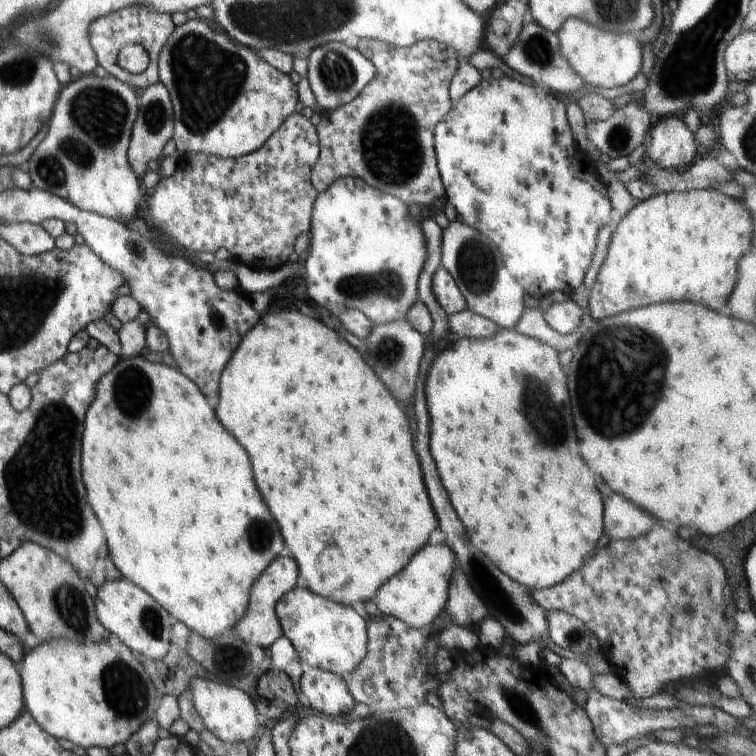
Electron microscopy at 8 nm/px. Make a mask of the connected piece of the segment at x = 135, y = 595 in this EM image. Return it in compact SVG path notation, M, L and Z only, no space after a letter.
M124 578L106 582L102 588L98 588L94 606L100 624L110 634L118 636L134 654L152 660L162 660L166 656L171 645L171 628L177 620L145 590Z

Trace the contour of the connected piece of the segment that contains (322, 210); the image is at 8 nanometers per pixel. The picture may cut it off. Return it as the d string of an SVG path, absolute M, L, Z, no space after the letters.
M339 178L320 192L311 216L310 254L305 261L305 278L310 298L328 308L334 316L342 310L362 312L373 325L404 320L408 309L419 298L418 281L428 258L426 236L420 220L411 216L408 205L395 196L384 194L361 178Z

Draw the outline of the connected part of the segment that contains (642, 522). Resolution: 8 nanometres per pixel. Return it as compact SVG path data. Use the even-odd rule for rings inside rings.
M612 494L604 500L604 533L610 541L644 537L654 522L654 516L636 508L620 494Z

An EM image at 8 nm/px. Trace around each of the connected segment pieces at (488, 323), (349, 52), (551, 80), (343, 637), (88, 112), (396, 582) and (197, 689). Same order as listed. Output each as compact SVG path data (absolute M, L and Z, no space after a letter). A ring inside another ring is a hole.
M468 308L450 315L448 326L450 326L450 331L460 337L475 339L492 338L500 328L494 321L474 314Z
M326 42L317 46L308 55L307 62L308 82L322 111L336 110L352 102L362 92L362 88L376 76L374 65L358 49L351 48L344 42Z
M529 14L525 19L516 42L508 50L508 54L501 59L510 69L526 78L531 78L538 86L547 89L550 93L572 94L584 87L584 80L570 68L566 58L560 56L560 46L556 34L542 28Z
M294 587L278 600L275 611L282 628L282 637L292 642L302 664L333 672L347 682L354 668L366 656L366 622L351 606L344 606L329 598L316 596L310 590Z
M95 74L81 75L70 84L61 87L57 104L49 120L48 132L38 144L25 169L33 186L68 200L72 206L108 218L130 220L137 217L138 206L144 198L138 176L128 164L128 148L133 125L138 114L139 91L114 76L98 77Z
M426 544L410 559L398 574L380 586L374 602L381 614L394 616L412 628L422 628L444 613L449 578L452 578L457 558L445 544Z
M192 678L189 686L196 712L203 720L204 726L214 733L216 738L228 744L248 743L264 723L258 714L255 702L239 688L225 686L207 678Z

